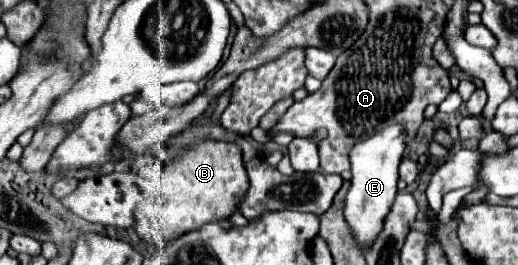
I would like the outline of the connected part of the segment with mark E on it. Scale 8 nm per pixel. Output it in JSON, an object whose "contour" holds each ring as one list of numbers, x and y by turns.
{"contour":[[393,124,381,128,375,136,371,136,367,142,357,142,349,156,351,156,351,190,345,198,345,220,351,226,359,248,367,248,375,234,379,234,383,226,383,218,387,210,391,208,391,202,395,200,397,192,397,166,403,158,403,152,407,148,407,128,403,124]]}

